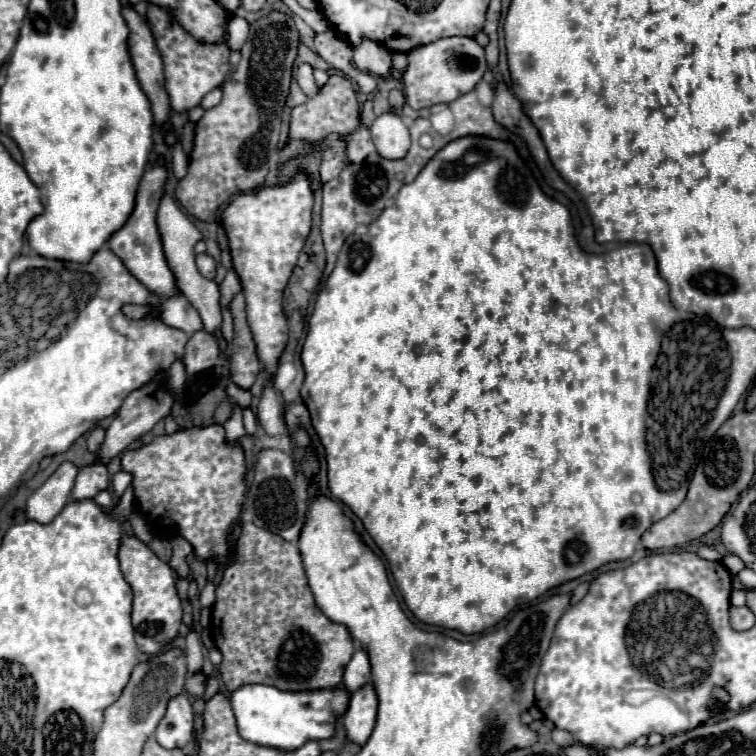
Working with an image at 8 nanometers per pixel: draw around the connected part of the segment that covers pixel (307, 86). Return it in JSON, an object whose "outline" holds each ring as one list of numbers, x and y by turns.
{"outline":[[300,64,300,66,298,66,296,80,298,80,300,88,302,88,308,96,314,96,314,94,318,92,318,86,316,86,316,82,314,82,314,76,312,76,312,66,310,66,310,64]]}

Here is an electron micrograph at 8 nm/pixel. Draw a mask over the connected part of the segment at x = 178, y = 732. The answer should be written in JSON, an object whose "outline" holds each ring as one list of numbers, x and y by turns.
{"outline":[[186,694,170,700,166,716,156,728,156,742,166,748,184,748,192,740,192,704]]}

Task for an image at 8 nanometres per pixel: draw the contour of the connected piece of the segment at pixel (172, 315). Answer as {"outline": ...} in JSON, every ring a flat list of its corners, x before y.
{"outline":[[174,296,162,302,162,320,172,326,178,328,182,332,186,332,188,336,202,330,202,320,198,316,198,312,192,308,192,304,186,300,186,296]]}

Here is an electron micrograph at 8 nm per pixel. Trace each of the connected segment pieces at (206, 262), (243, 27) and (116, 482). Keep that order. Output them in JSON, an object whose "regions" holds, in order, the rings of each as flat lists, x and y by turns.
{"regions":[[[198,254,196,256,196,266,198,266,198,270,204,278,208,278,208,280,216,278,216,262,208,254]],[[232,16,228,20,228,46,232,50,240,50,242,44,246,42,246,36,248,36,248,28,250,24,246,22,246,18,240,18,240,16]],[[120,470,114,478,112,478,112,486,114,486,114,492,120,496,124,490,126,490,126,486,132,482,132,474,130,472,126,472,126,470]]]}

